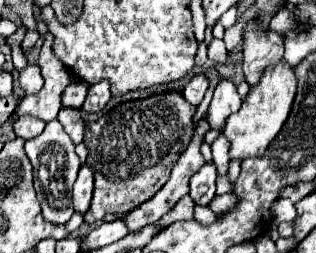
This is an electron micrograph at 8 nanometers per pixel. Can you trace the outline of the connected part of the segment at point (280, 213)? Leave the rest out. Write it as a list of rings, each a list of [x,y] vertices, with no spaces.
[[[279,198],[275,204],[273,204],[273,220],[277,222],[277,224],[281,224],[281,222],[291,222],[293,218],[295,218],[295,206],[293,206],[293,202],[291,200],[287,200],[287,198]]]

